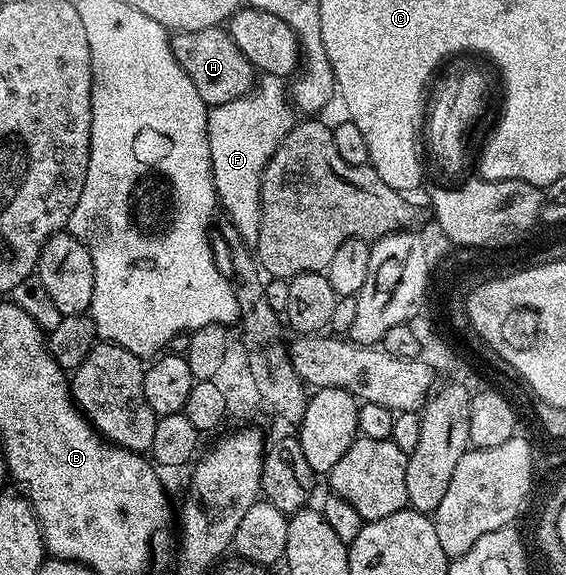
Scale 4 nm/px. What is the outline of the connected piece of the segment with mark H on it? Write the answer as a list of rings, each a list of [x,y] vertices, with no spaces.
[[[222,26],[185,31],[170,36],[171,48],[177,61],[185,69],[189,81],[197,85],[197,93],[211,107],[237,101],[237,97],[247,94],[257,82],[257,72],[251,62],[237,49],[230,34]]]

